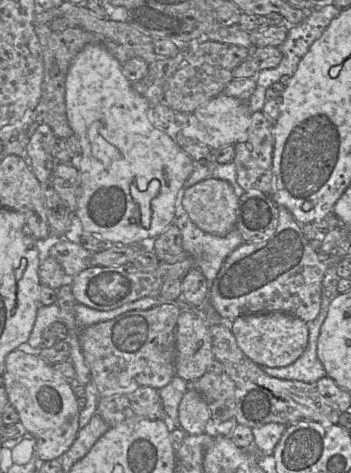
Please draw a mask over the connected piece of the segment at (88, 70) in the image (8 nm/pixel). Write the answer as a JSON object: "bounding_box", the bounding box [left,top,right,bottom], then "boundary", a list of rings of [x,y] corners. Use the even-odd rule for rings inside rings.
{"bounding_box":[65,44,194,246],"boundary":[[[100,44],[86,45],[72,60],[65,81],[65,104],[69,126],[81,145],[81,156],[77,166],[80,187],[74,215],[79,219],[83,233],[114,243],[122,243],[125,246],[134,242],[152,241],[173,224],[176,197],[194,170],[194,160],[164,130],[153,126],[149,119],[147,99],[131,88],[131,82],[123,74],[122,64]],[[94,121],[101,122],[100,135],[113,145],[110,168],[105,167],[104,162],[92,154],[87,129]],[[153,179],[159,181],[160,189],[156,197],[151,200],[151,224],[146,229],[140,225],[140,212],[130,195],[130,185],[136,183],[139,191],[146,191]]]}

